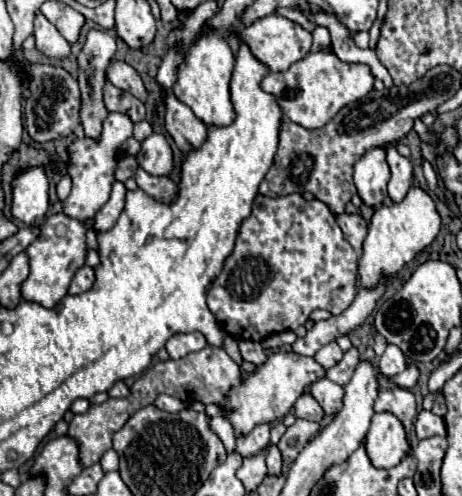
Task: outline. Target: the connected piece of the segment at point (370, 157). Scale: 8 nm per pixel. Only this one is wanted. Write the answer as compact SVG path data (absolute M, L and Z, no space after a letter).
M369 149L355 163L355 187L359 197L369 207L379 207L387 197L389 165L385 161L385 149Z

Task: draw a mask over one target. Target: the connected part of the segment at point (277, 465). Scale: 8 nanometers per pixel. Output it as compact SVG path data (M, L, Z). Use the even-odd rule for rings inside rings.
M277 445L269 447L267 469L269 469L269 475L279 475L281 473L281 451L277 449Z

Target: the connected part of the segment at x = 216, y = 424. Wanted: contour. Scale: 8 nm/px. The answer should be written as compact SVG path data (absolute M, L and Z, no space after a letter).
M213 417L211 419L211 429L223 441L227 453L233 453L235 451L235 431L233 431L231 423L227 419L223 419L223 417Z

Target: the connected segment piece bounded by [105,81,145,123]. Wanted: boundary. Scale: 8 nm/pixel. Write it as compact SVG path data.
M105 81L105 99L107 99L107 111L127 113L129 119L133 119L133 123L145 119L145 105L127 91L113 87L113 83L109 81Z

